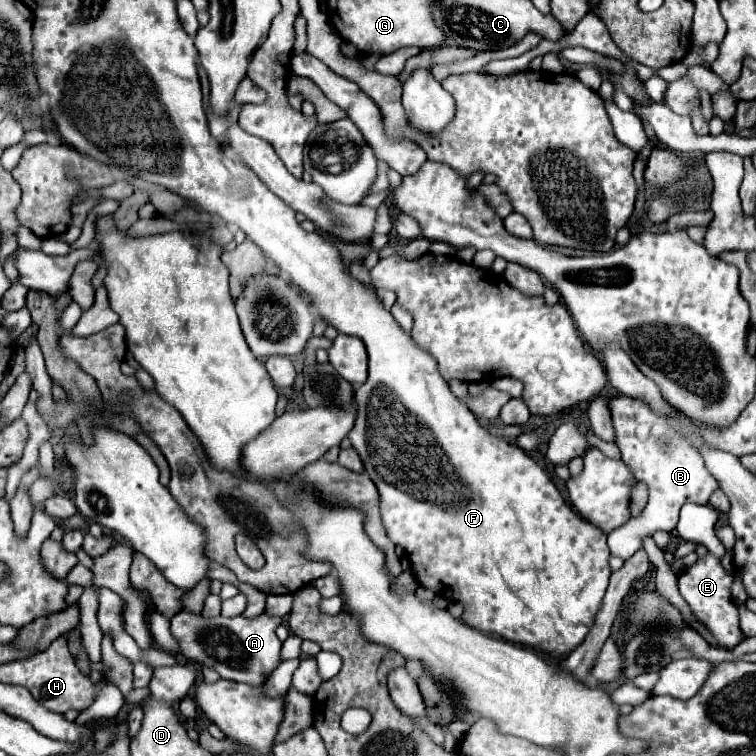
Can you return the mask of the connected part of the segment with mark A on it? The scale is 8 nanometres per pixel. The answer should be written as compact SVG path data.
M180 611L172 617L170 629L180 643L182 655L190 661L198 661L216 669L222 679L260 685L280 663L282 641L276 637L276 627L280 623L280 617L272 617L268 613L260 613L254 619L246 619L242 615L232 619L222 615L206 619L202 615Z

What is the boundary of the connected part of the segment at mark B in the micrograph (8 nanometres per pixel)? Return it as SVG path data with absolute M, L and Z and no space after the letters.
M616 395L608 399L612 423L616 429L616 445L620 447L622 461L630 465L634 479L644 481L650 491L650 501L644 509L644 513L636 519L626 521L626 525L620 525L608 535L608 547L610 553L628 559L638 549L642 549L642 537L652 535L654 531L674 531L678 523L678 513L684 503L698 503L706 505L710 495L718 489L718 481L706 471L706 465L702 461L702 455L690 445L688 439L684 439L680 433L676 433L672 427L668 427L668 421L664 417L658 417L644 401Z

